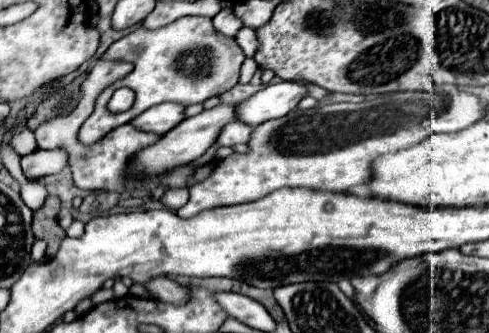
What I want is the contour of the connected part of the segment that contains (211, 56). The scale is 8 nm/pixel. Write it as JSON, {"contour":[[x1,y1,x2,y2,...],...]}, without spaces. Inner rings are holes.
{"contour":[[181,17,155,31,139,27,137,31,129,33,127,37,115,41,105,51,103,57,131,61,135,65,135,69,125,79,115,81,99,95,95,111,85,121,85,127,81,127,81,131,79,131,79,139,83,145,93,145,103,135,107,135,109,131,113,131,119,125,129,123,131,119,135,119,137,115,141,115,143,111,147,111,153,105,159,105,165,101,193,105,193,103,203,103,209,97,223,95,237,83,245,53,235,43,233,37,225,37,225,35,217,33,213,29,213,23,209,17],[119,87,131,87,137,97,129,111,111,113,107,109,107,103,109,103,113,91]]}

